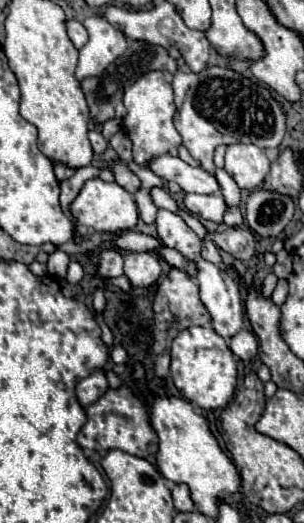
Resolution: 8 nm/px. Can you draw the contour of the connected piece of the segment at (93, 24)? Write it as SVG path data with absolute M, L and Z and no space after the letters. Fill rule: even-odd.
M103 16L85 18L83 26L89 32L89 40L79 50L79 62L75 68L77 80L87 76L101 76L105 68L127 50L125 34L113 28Z

